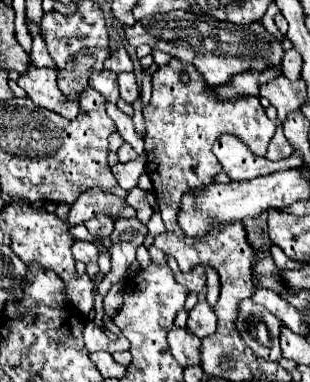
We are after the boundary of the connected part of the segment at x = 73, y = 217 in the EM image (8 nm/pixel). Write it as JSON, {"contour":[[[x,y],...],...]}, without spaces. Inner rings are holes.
{"contour":[[[91,188],[85,194],[81,194],[77,202],[71,204],[67,224],[69,226],[83,224],[85,220],[91,220],[99,212],[109,214],[113,220],[133,218],[135,216],[135,210],[129,204],[125,204],[125,200],[121,200],[121,198],[113,196],[113,194],[105,194],[99,188]]]}

